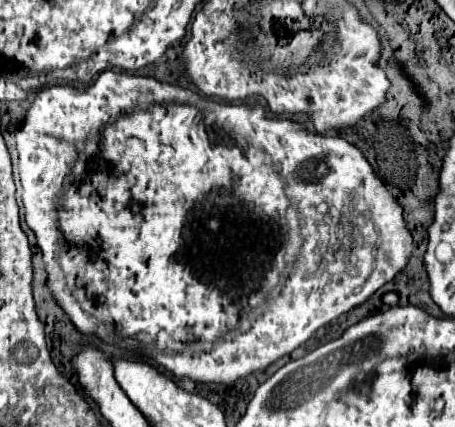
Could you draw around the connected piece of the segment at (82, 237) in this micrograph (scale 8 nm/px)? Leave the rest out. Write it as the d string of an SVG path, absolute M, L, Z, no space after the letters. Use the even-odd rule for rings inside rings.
M104 70L104 72L100 72L100 76L96 78L96 82L90 84L90 86L86 86L86 88L82 88L82 90L70 88L70 86L50 86L50 88L40 90L40 92L36 94L36 100L32 102L32 106L30 106L30 110L28 110L28 114L26 114L26 120L24 120L24 124L22 124L22 128L16 132L16 146L18 146L18 156L20 156L20 164L18 164L20 168L18 168L18 170L20 170L20 182L22 182L22 204L24 204L26 224L28 224L28 228L36 234L38 246L40 246L40 250L42 250L42 254L44 254L44 264L46 264L46 272L48 272L48 278L50 278L50 290L52 290L54 298L58 300L58 304L62 306L62 310L64 310L64 312L68 314L68 318L74 322L74 326L76 326L80 332L84 332L84 334L90 334L90 332L92 332L92 334L98 334L98 336L100 336L100 324L108 324L108 326L112 324L112 326L114 326L114 332L118 332L120 336L136 338L136 340L142 342L142 344L154 344L158 350L178 352L178 354L156 354L156 358L154 358L158 364L162 364L162 366L164 366L168 372L172 372L174 376L178 376L178 378L184 378L184 376L186 376L186 378L192 378L192 380L196 380L196 382L222 382L222 384L232 384L234 380L244 378L244 376L248 376L248 374L254 372L254 370L264 370L264 368L270 366L274 360L282 358L284 354L290 354L294 348L298 348L300 344L304 344L320 326L324 326L324 324L328 324L330 320L338 318L340 314L352 310L354 306L366 302L380 286L384 286L386 282L390 282L390 280L396 276L396 272L400 272L400 270L406 266L406 262L408 262L408 258L410 258L410 254L412 254L412 244L414 244L414 240L412 240L412 236L410 236L410 232L408 232L408 228L406 228L406 224L404 224L400 204L394 200L394 196L390 196L390 192L386 190L386 186L382 184L382 180L374 174L372 166L368 164L368 160L360 154L360 150L358 150L356 146L352 146L352 144L340 140L338 136L320 136L320 134L314 134L314 132L306 132L302 126L298 126L298 124L294 124L294 122L290 122L290 120L280 122L280 120L276 120L276 118L266 118L268 114L266 114L266 110L260 108L260 106L256 106L256 108L242 106L242 126L246 126L246 130L226 130L226 123L216 122L216 114L214 114L214 112L202 110L202 102L206 102L206 106L208 106L208 100L202 100L202 98L200 98L198 94L194 94L192 90L182 90L182 88L178 88L178 85L174 83L152 80L152 77L126 74L126 72L116 70ZM142 104L162 104L162 106L146 106L146 110L134 110L134 114L122 114L122 112L132 112L134 106L140 108ZM50 138L56 138L56 140L62 140L62 142L70 142L70 144L80 144L80 142L84 142L82 146L78 146L78 158L76 158L76 162L74 162L74 170L72 170L72 166L70 166L68 162L50 164L50 150L46 150L48 144L50 144ZM234 142L236 142L238 146L258 146L258 148L262 148L262 150L264 150L264 162L270 164L274 170L270 170L270 166L266 166L266 164L262 162L262 150L258 150L258 148L240 150ZM274 172L284 180L284 190L286 190L286 194L262 194L262 186L266 186L266 178L270 178L270 174L274 174Z

